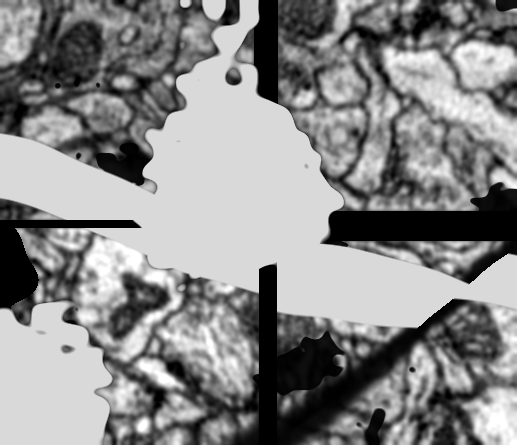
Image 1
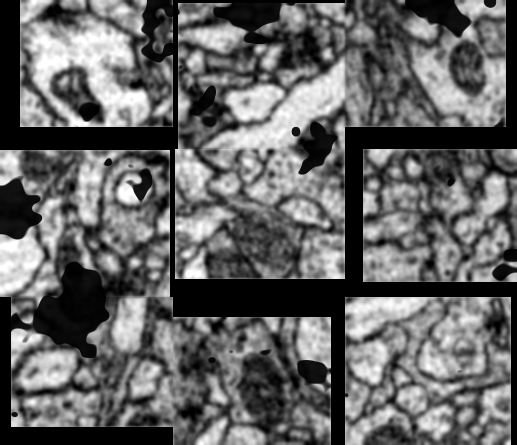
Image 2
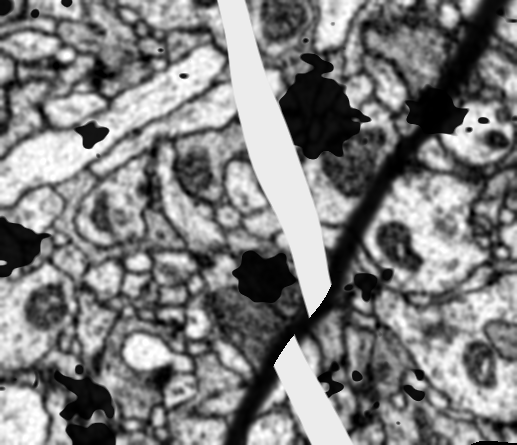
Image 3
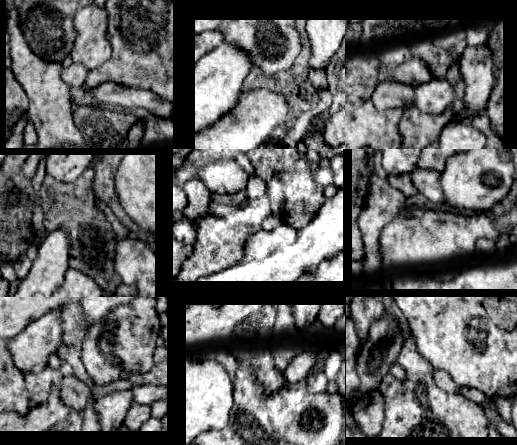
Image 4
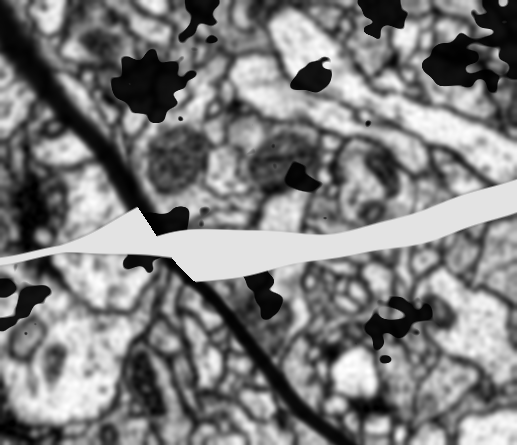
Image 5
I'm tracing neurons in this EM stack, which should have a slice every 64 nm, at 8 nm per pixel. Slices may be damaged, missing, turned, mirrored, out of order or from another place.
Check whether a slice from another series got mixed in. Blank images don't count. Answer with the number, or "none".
none

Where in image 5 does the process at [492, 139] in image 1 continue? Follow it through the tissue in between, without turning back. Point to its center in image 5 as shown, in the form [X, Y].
[309, 56]

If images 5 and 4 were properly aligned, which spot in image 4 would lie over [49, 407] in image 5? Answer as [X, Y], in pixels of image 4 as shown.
[481, 363]

